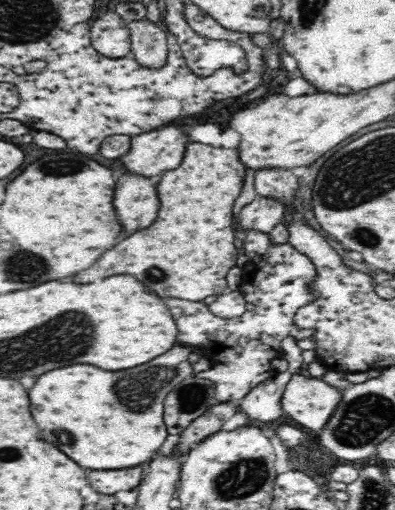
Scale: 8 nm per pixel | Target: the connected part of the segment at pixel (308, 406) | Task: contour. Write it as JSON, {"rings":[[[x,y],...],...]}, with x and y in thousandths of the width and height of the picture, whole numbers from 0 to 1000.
{"rings":[[[747,729],[734,731],[732,747],[724,753],[714,778],[714,802],[716,810],[729,810],[759,833],[790,845],[815,845],[835,818],[846,814],[861,782],[866,782],[866,765],[851,753],[841,755],[813,739],[787,741],[770,729]]]}

